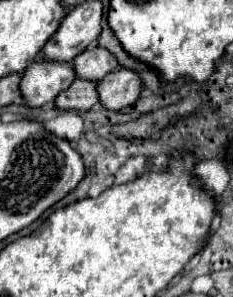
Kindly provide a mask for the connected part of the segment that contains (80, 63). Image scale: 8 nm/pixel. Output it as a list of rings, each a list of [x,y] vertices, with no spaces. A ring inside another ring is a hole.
[[[90,46],[74,60],[74,68],[78,72],[78,78],[102,80],[108,72],[114,72],[118,68],[118,60],[110,50],[102,46]]]

